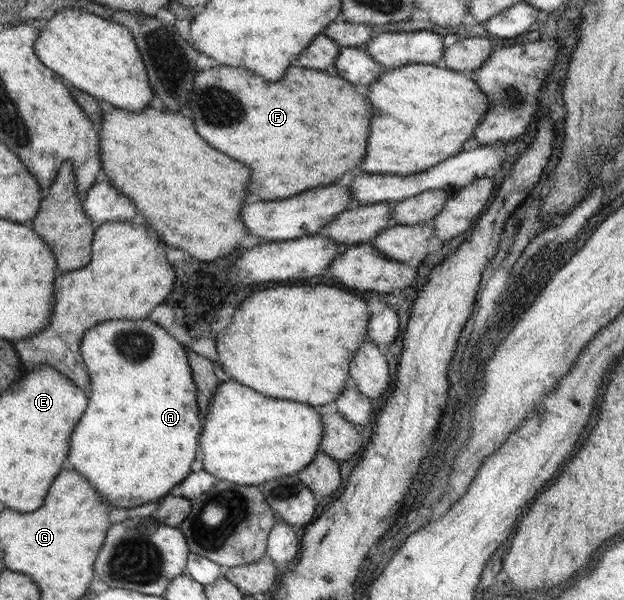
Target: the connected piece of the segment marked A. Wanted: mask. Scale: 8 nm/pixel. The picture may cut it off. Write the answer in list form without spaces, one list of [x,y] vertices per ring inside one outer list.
[[[147,317],[139,320],[115,319],[103,321],[103,323],[93,326],[85,332],[79,351],[85,365],[87,365],[87,369],[89,369],[91,391],[85,391],[89,407],[83,413],[83,417],[79,419],[77,427],[73,429],[71,445],[69,445],[69,459],[67,461],[71,463],[71,467],[75,471],[79,471],[83,477],[87,477],[87,481],[93,485],[93,489],[97,489],[97,493],[101,497],[105,497],[115,507],[127,507],[129,509],[129,507],[137,507],[159,501],[161,497],[165,497],[175,485],[179,485],[191,473],[191,463],[197,457],[197,443],[199,443],[201,421],[199,421],[199,411],[197,411],[197,389],[189,365],[189,359],[187,359],[186,347],[177,341],[165,327],[157,325],[155,321],[151,321]]]

